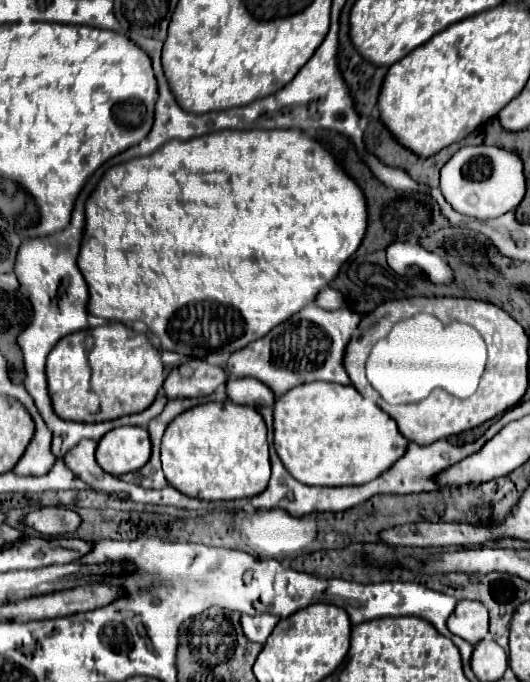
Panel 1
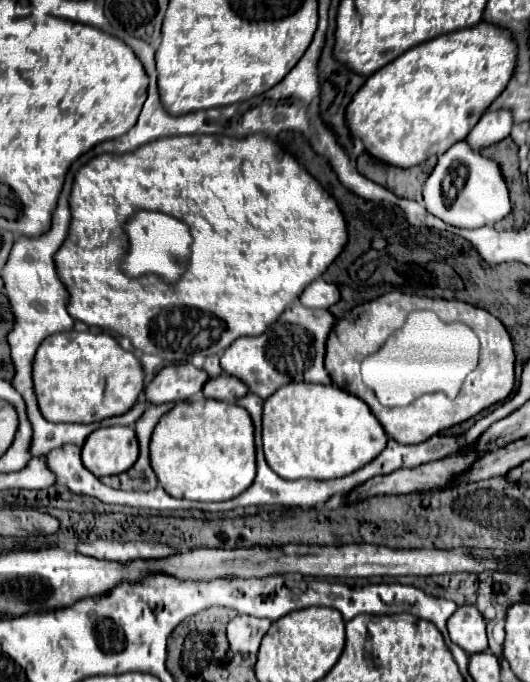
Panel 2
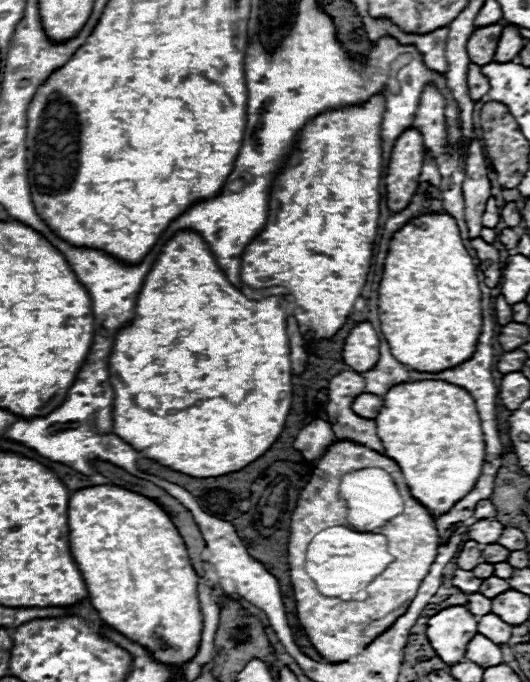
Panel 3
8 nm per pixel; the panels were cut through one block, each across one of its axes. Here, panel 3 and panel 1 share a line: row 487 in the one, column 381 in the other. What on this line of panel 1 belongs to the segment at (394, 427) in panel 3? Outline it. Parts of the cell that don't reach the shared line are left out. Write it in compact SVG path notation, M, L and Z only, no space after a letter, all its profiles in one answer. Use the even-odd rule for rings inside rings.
M300 384L280 396L274 404L274 446L288 472L310 486L352 486L366 484L392 468L408 450L408 440L398 430L396 420L374 402L362 398L354 386L342 384Z

